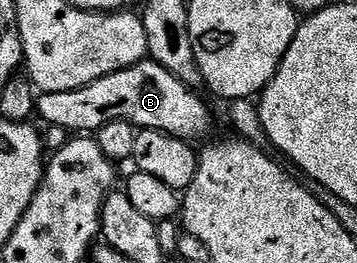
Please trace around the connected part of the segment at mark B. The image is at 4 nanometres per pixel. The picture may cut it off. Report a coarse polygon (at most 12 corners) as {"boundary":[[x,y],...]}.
{"boundary":[[155,60],[43,92],[37,119],[205,141],[210,108]]}

